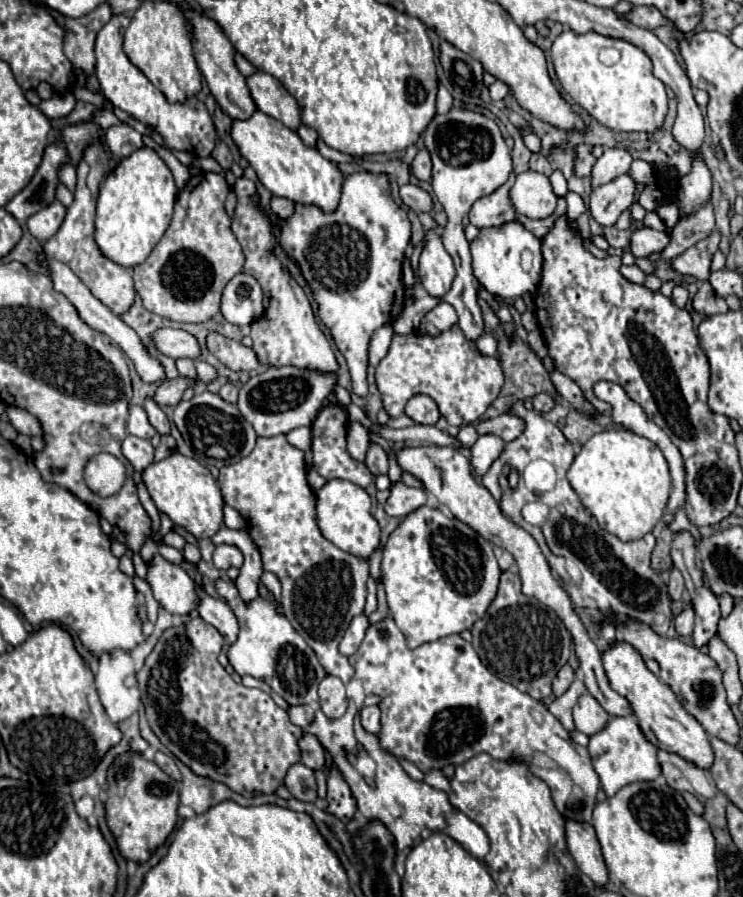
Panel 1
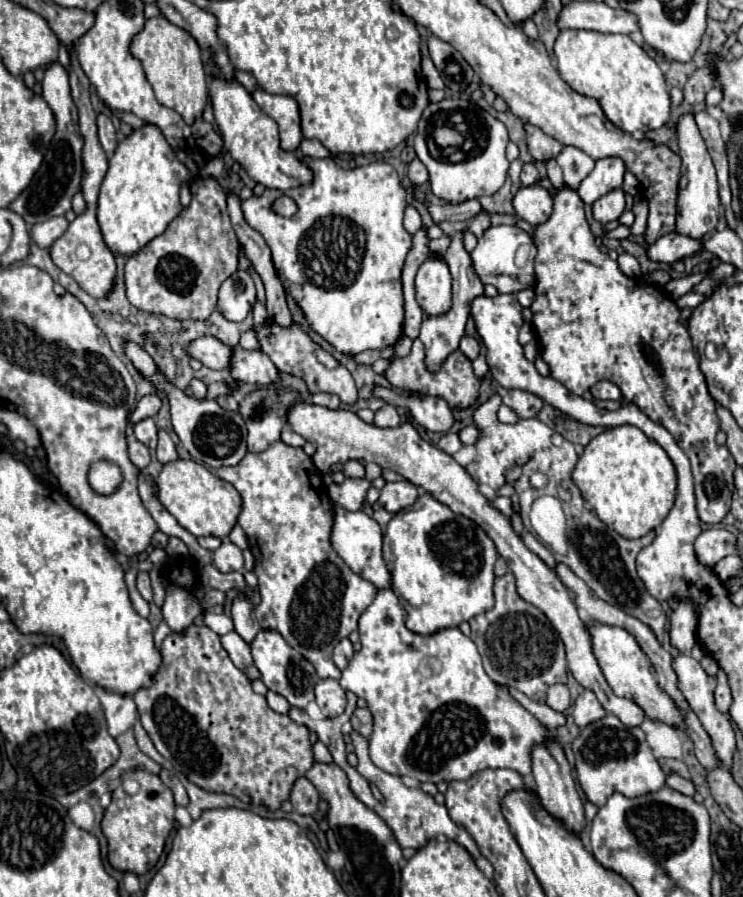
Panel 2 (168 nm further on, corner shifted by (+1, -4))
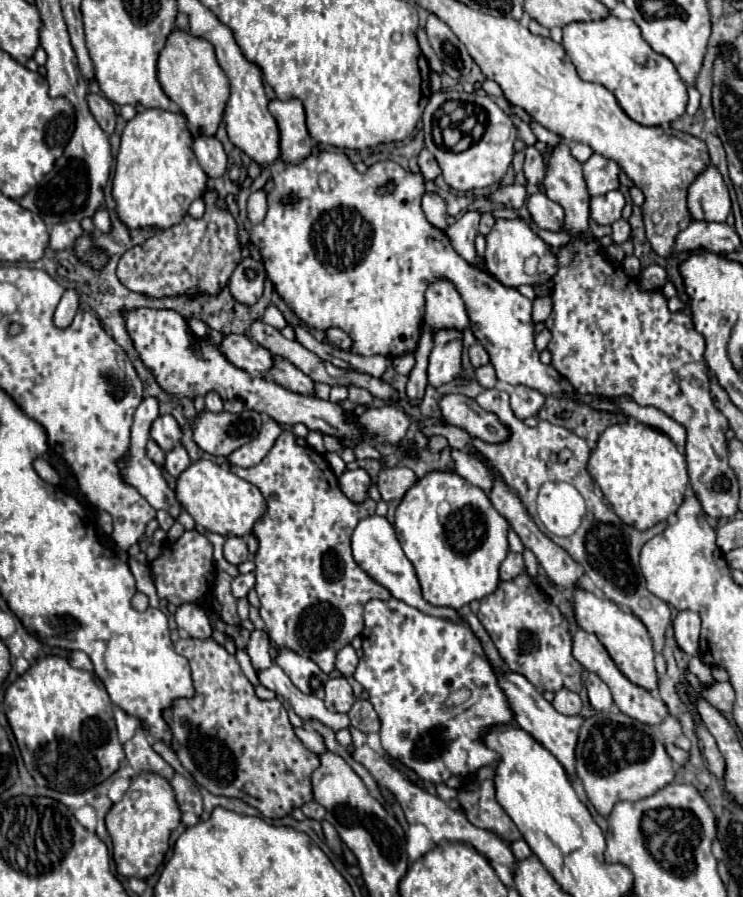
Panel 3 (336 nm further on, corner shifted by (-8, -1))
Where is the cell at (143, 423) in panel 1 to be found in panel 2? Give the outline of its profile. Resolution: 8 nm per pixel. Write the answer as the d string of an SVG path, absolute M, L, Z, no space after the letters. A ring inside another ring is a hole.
M142 419L140 423L136 423L134 425L134 435L144 445L154 447L156 445L156 439L158 439L158 427L156 427L154 419Z

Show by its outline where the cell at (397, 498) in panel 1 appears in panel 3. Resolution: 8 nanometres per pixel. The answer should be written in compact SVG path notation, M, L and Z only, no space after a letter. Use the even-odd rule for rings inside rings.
M395 466L395 468L381 470L377 486L379 486L383 500L389 502L389 500L401 500L405 496L405 492L415 484L415 480L417 480L417 476L413 470Z

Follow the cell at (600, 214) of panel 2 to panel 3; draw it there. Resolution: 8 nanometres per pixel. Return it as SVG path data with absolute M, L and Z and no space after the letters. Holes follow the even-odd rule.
M619 190L591 198L591 218L603 226L619 220L623 208L625 208L625 196Z

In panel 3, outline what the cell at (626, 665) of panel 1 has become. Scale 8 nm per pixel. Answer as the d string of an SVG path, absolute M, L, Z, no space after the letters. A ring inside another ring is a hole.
M583 588L575 590L573 606L575 606L577 624L585 632L591 632L591 634L595 634L599 638L599 642L607 648L611 660L623 672L623 676L627 676L633 684L645 688L647 692L657 692L659 678L657 678L655 664L653 664L653 656L655 656L653 654L653 642L651 642L643 622L637 616L625 614L623 610L619 610L613 602L601 600L593 592L587 592Z

